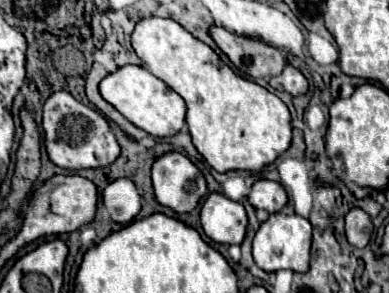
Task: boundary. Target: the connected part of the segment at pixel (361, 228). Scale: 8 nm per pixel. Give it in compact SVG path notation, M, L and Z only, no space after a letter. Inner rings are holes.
M352 207L346 215L346 237L354 247L366 247L372 237L372 219L360 207Z

